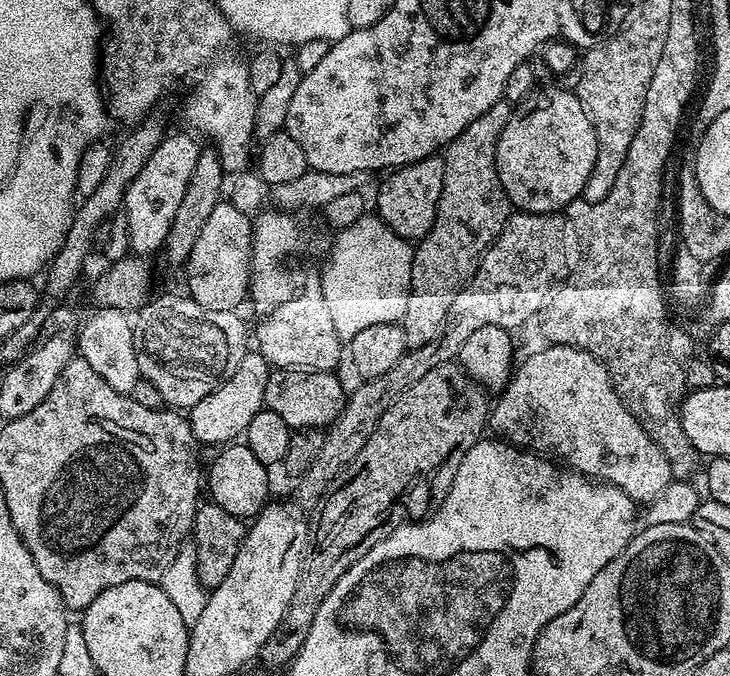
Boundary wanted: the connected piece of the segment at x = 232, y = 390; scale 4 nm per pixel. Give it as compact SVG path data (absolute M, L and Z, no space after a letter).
M250 350L242 358L238 370L234 370L234 374L230 374L230 378L222 382L218 390L202 398L202 402L198 402L193 408L187 409L188 425L197 445L227 446L243 437L246 426L250 426L254 419L254 414L258 414L265 407L264 395L269 371L267 358L259 350Z

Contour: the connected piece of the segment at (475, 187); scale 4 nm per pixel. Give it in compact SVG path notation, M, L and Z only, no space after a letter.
M501 99L486 114L474 118L458 138L449 142L444 158L444 185L442 198L438 202L438 210L434 218L434 226L424 239L415 245L412 254L412 273L410 274L410 290L406 298L406 314L402 321L404 337L409 349L422 346L426 342L434 342L446 326L446 314L450 314L450 305L454 298L468 285L468 279L476 273L476 267L484 256L484 251L500 236L508 217L513 215L514 209L508 203L508 195L504 192L502 182L498 178L496 169L496 143L510 118L513 105Z

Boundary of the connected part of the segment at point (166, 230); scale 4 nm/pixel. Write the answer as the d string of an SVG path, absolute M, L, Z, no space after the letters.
M186 133L177 136L165 135L164 141L150 154L150 162L142 166L138 178L130 182L126 190L126 198L122 205L122 214L128 227L128 247L137 256L151 257L151 252L159 253L166 242L166 234L170 234L170 222L174 218L178 206L182 206L182 198L186 195L186 185L190 182L190 174L194 174L194 166L198 166L198 154L201 145Z

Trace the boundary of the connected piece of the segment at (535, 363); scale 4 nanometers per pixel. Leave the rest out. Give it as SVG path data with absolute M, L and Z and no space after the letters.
M561 344L544 346L541 352L536 352L533 356L526 357L521 364L519 361L518 367L513 371L512 379L508 381L508 387L503 389L503 391L499 393L499 396L500 401L498 401L497 404L495 401L490 408L491 431L496 431L493 433L495 433L499 439L509 444L515 444L517 448L543 454L548 458L555 458L557 461L567 465L571 471L579 472L581 476L589 480L594 480L601 484L611 484L613 488L621 488L631 500L635 500L644 506L651 504L652 501L658 498L658 496L666 490L668 484L674 480L672 467L666 458L666 454L662 454L662 450L652 441L648 431L640 425L639 420L636 419L636 415L628 409L628 405L625 404L620 393L617 392L616 387L612 385L608 367L605 366L600 357L590 354L586 350L578 350L577 348L562 346Z

